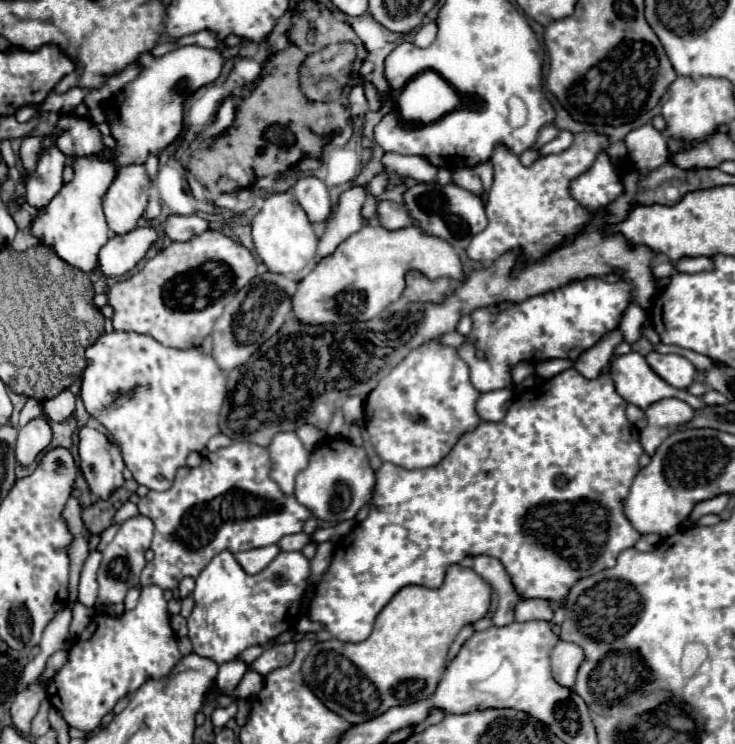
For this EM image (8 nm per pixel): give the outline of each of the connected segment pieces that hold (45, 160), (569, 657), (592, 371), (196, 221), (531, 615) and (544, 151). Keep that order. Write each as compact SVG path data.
M49 146L35 172L27 178L27 202L35 208L43 208L63 186L63 168L67 156L57 148Z
M559 638L555 648L551 650L551 668L553 668L553 678L567 686L573 688L575 684L575 674L577 668L583 662L583 650L575 642L565 642Z
M619 328L611 330L609 334L605 334L599 340L599 346L593 346L591 350L587 350L587 354L581 354L579 360L575 362L575 368L585 376L585 378L597 378L607 364L611 362L615 348L623 342L623 332Z
M169 216L165 222L165 234L171 240L191 240L193 236L203 234L209 228L209 222L201 216Z
M523 600L519 602L519 606L515 608L515 622L529 622L529 620L551 620L553 618L553 610L549 606L549 602L543 600Z
M561 130L559 136L555 140L551 140L549 144L545 144L541 150L539 150L539 156L549 156L549 154L559 154L563 150L567 150L573 142L573 134L571 132L565 132Z

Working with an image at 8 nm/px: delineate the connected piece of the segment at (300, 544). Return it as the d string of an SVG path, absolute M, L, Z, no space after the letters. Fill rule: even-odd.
M297 532L297 534L291 534L291 536L283 536L279 540L279 548L283 552L299 552L303 550L307 544L311 542L311 536L305 534L305 532Z

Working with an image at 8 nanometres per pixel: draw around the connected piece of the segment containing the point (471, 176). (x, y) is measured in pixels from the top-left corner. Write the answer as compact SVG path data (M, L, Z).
M457 168L457 170L453 172L453 182L455 182L457 186L461 186L461 188L473 192L473 194L477 194L477 196L483 194L483 184L481 184L479 176L477 176L471 168Z

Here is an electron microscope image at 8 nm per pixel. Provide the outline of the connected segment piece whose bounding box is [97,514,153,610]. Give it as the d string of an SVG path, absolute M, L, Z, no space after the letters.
M139 514L135 518L125 520L119 526L111 546L107 546L103 550L103 562L101 562L99 576L97 576L97 582L99 582L99 598L97 600L101 606L97 610L103 610L107 604L123 602L127 590L133 586L139 586L139 574L145 568L145 552L151 548L151 538L153 538L153 526L147 516Z

